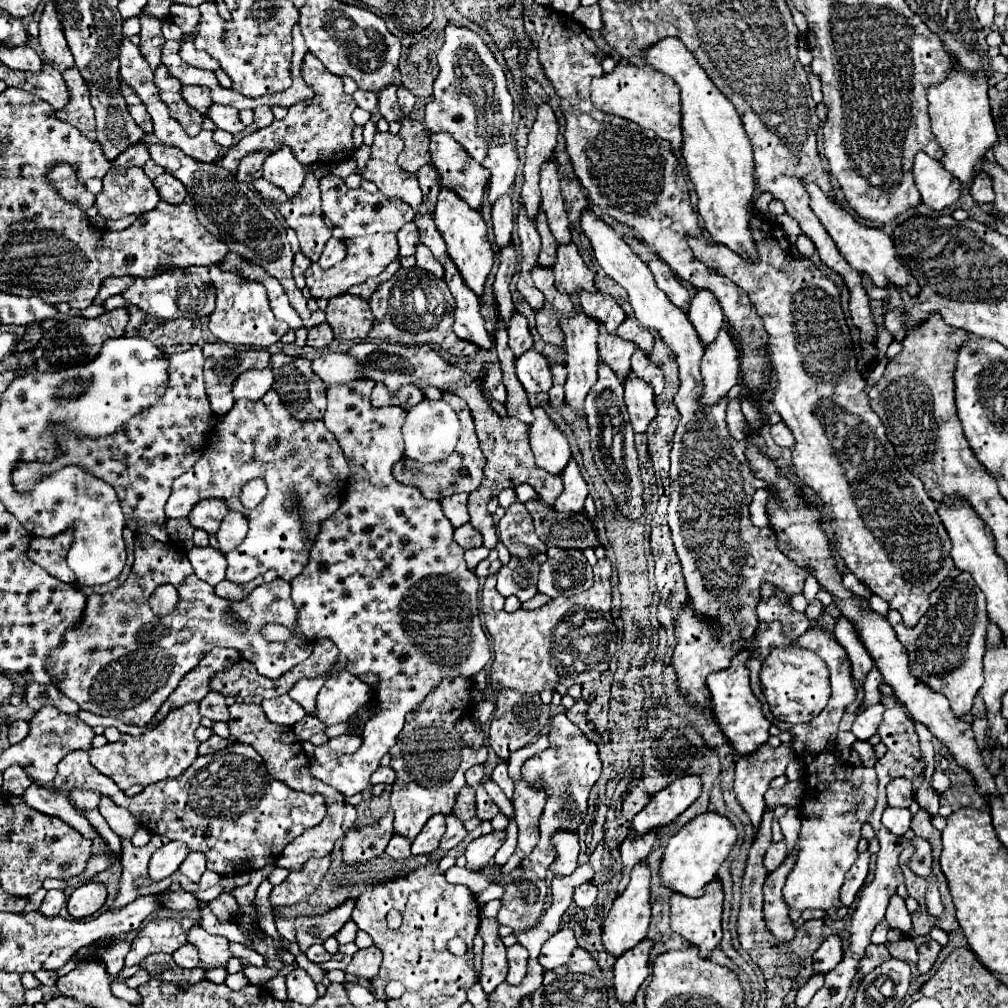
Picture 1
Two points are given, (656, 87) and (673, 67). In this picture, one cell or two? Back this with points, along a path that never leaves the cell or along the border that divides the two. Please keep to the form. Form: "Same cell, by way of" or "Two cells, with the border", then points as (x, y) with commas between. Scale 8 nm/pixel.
Two cells, with the border (644, 65), (649, 67), (649, 69), (654, 69), (655, 73), (668, 77), (677, 84), (677, 89), (680, 89), (683, 130), (683, 146), (681, 149)

